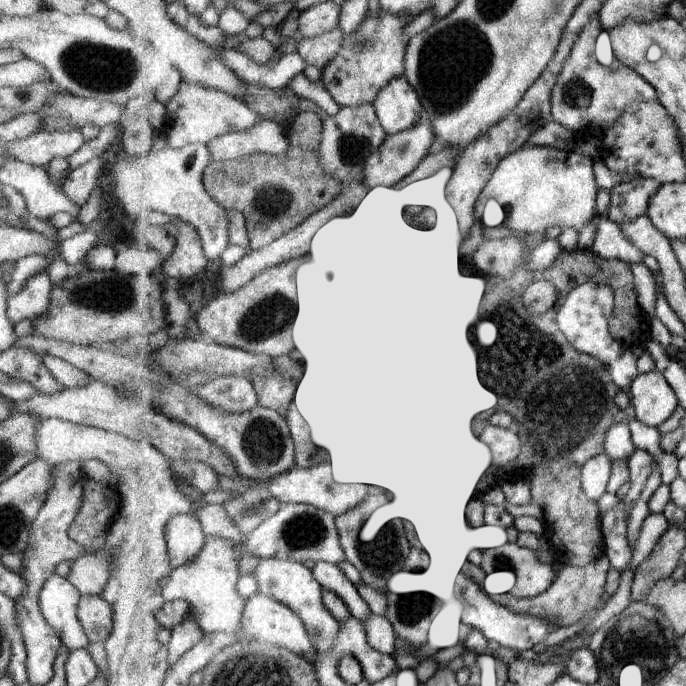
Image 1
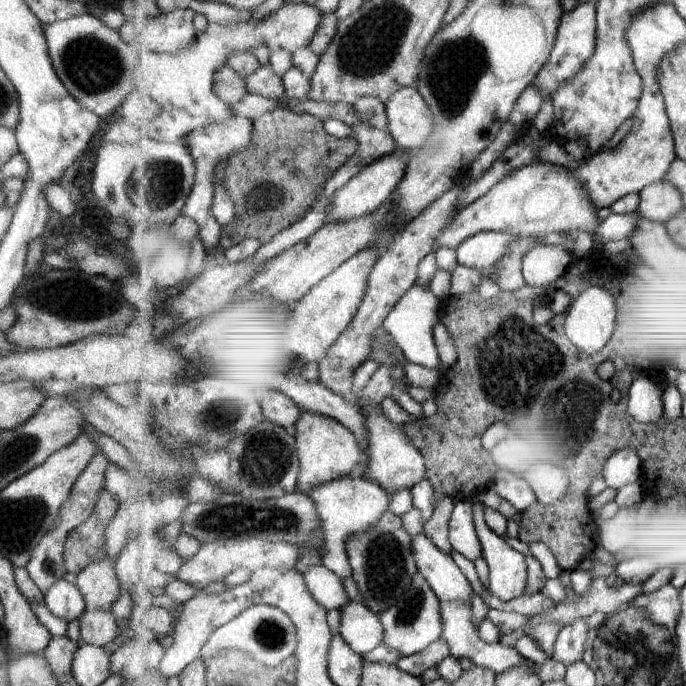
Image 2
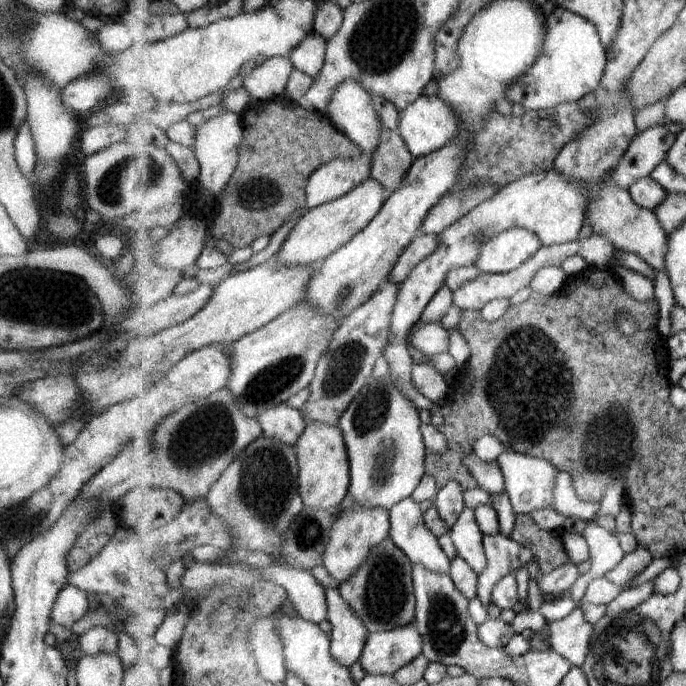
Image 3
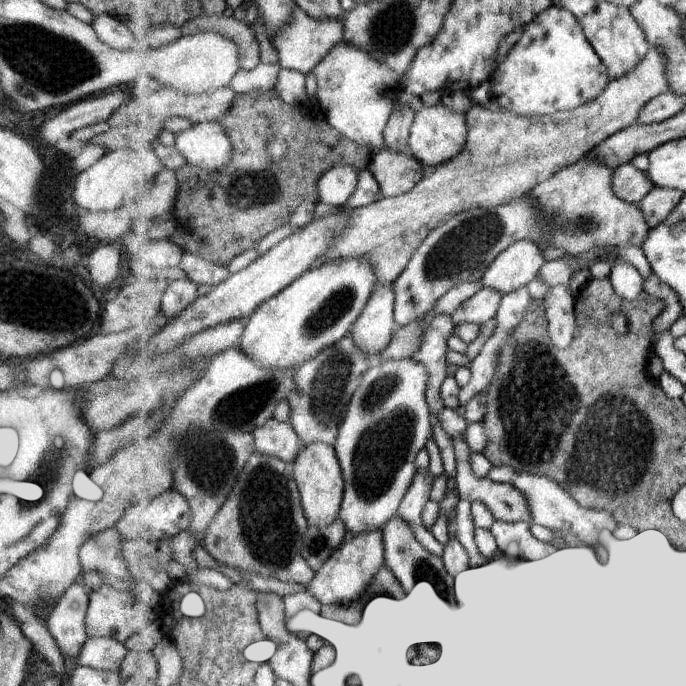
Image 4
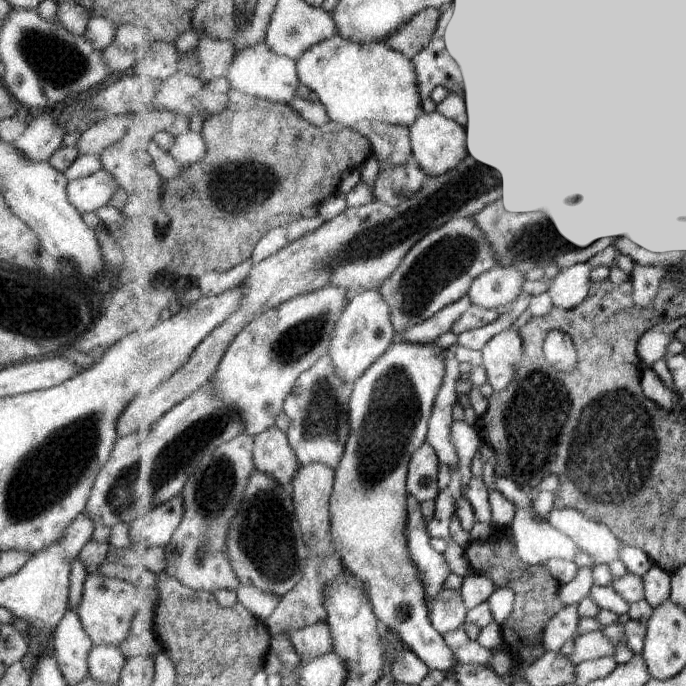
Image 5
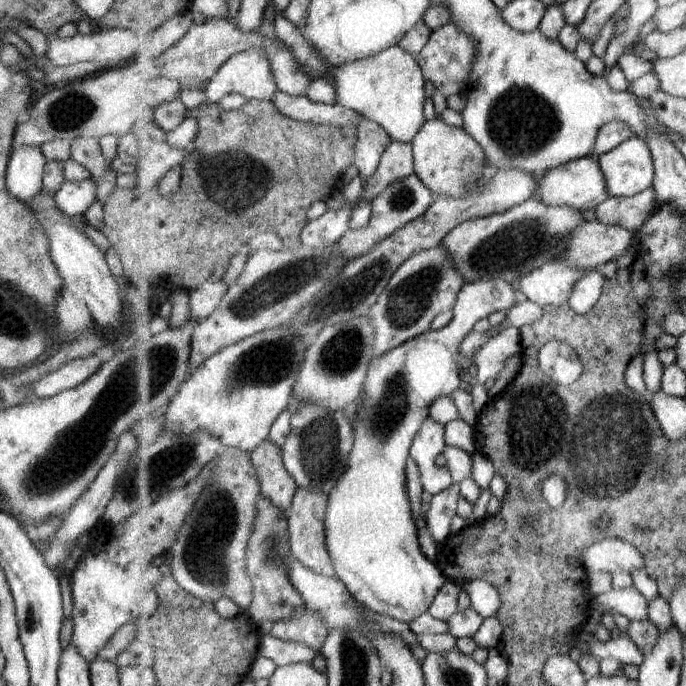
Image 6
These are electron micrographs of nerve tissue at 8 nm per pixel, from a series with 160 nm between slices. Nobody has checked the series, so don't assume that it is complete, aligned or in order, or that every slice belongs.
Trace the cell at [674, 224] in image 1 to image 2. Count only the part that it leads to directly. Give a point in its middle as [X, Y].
[660, 202]

